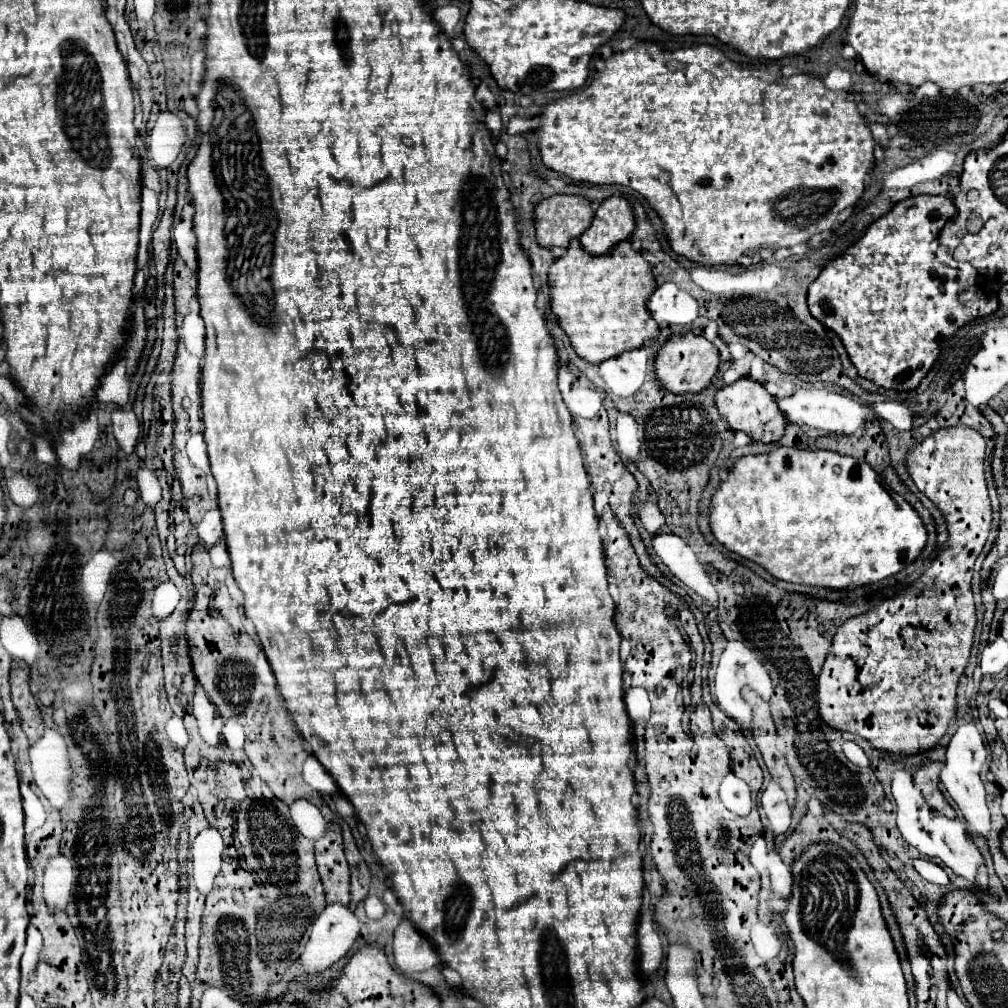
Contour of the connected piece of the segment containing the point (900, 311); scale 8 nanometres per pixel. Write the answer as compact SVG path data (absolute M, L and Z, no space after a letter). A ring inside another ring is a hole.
M917 195L903 199L895 203L887 215L875 219L855 245L831 259L809 285L807 305L811 315L841 337L857 373L879 387L897 391L917 389L939 357L941 345L953 337L959 327L969 323L969 319L985 317L999 307L997 291L991 281L971 267L961 273L959 269L941 263L931 251L931 243L937 239L939 229L953 215L955 205L947 197Z

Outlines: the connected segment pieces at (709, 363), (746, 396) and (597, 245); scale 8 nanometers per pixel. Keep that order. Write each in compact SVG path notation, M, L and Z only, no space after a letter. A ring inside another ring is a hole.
M691 331L685 335L671 335L655 355L655 377L663 389L675 395L703 391L715 377L717 367L719 367L719 351L715 349L715 345L701 335L693 335Z
M737 379L731 385L721 387L715 393L715 405L719 409L719 415L727 421L731 431L743 431L747 433L753 441L761 443L775 443L783 437L785 433L785 415L777 409L777 401L773 395L767 393L767 389L751 379Z
M623 197L605 199L593 217L591 227L579 237L581 247L591 255L605 255L613 245L631 237L635 215Z

